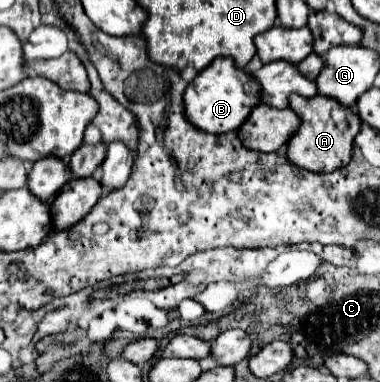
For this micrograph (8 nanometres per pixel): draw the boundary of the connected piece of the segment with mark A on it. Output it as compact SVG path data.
M290 95L290 109L300 117L300 127L286 143L286 157L292 165L314 173L330 173L350 161L352 143L362 125L360 117L352 109L342 107L340 103L324 95L316 95L310 99Z

